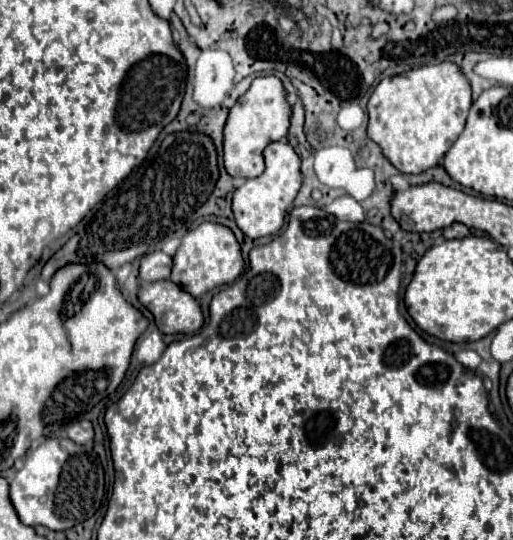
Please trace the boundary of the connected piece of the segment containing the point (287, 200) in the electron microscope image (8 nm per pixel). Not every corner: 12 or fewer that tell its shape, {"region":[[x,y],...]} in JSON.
{"region":[[271,142],[265,172],[233,194],[249,238],[275,234],[301,188],[301,160]]}

